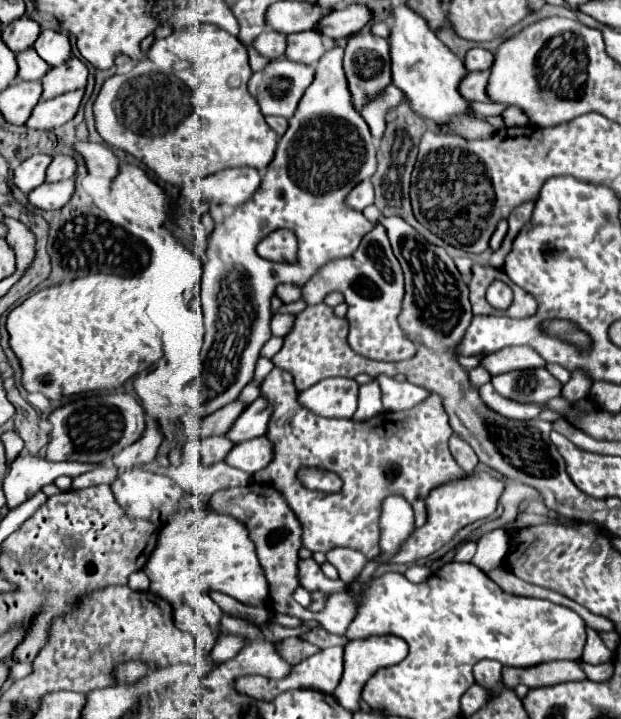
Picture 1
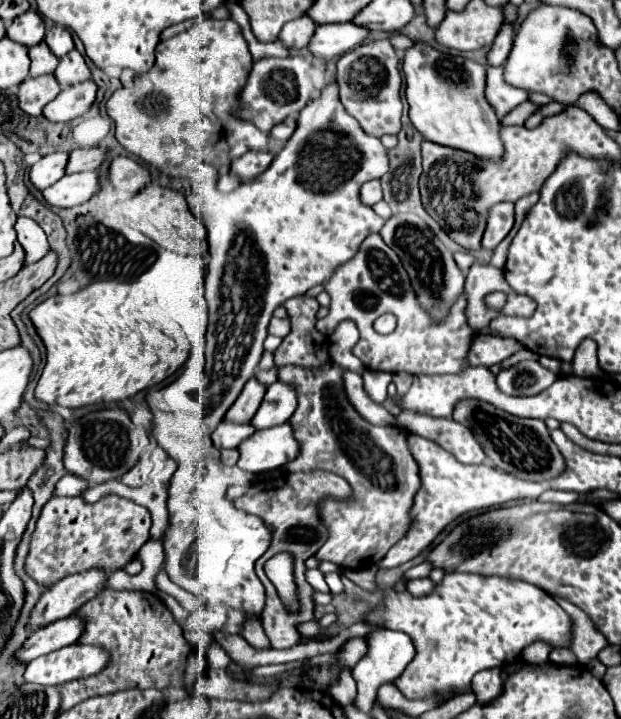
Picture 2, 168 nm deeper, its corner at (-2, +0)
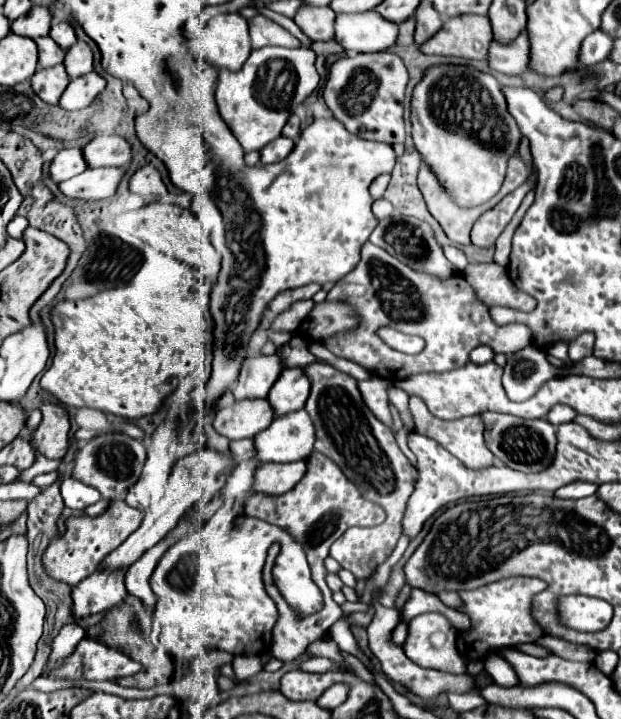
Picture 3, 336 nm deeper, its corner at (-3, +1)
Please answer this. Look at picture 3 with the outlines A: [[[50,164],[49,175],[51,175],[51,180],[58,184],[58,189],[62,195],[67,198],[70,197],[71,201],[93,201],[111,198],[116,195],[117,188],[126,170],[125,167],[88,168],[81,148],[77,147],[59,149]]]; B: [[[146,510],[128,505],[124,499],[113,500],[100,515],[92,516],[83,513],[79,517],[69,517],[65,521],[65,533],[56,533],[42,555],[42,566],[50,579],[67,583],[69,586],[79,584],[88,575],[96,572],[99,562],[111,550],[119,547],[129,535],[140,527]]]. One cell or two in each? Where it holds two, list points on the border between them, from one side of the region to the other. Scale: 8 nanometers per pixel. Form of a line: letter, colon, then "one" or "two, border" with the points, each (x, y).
A: two, border (87, 168), (74, 176), (62, 180), (58, 184)
B: one

